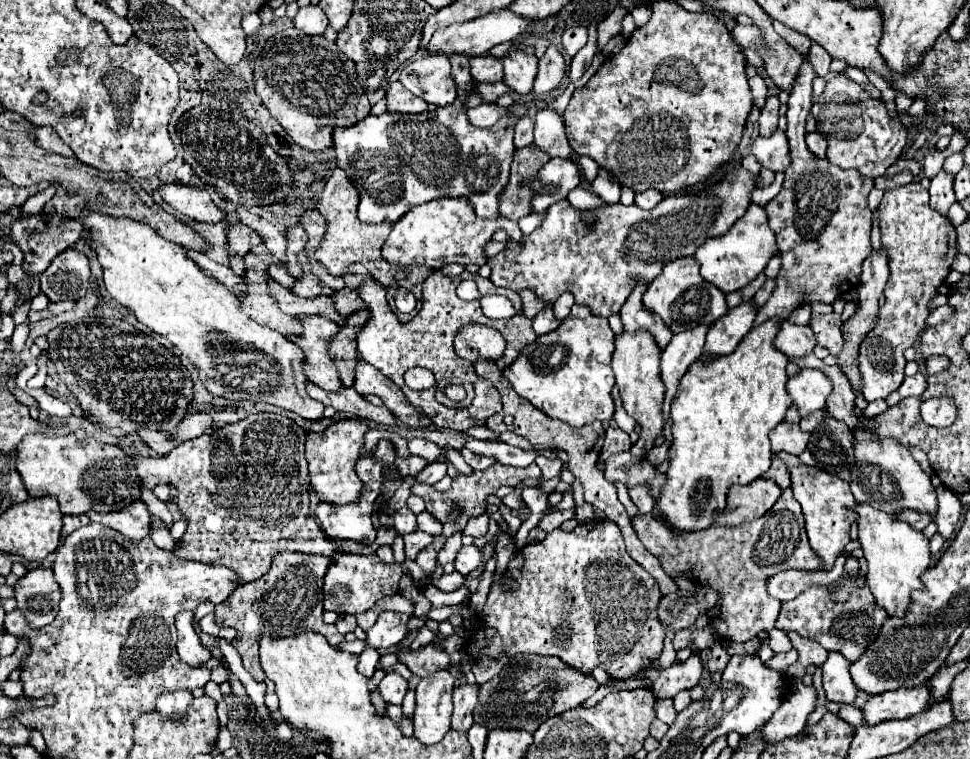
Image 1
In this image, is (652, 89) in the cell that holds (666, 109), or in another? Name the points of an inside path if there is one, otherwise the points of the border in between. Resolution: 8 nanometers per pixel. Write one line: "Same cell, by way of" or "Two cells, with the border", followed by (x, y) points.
Same cell, by way of (665, 94)

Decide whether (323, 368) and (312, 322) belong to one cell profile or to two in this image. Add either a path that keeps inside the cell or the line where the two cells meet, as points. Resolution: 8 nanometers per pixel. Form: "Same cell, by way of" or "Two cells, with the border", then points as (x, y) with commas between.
Same cell, by way of (315, 345)

